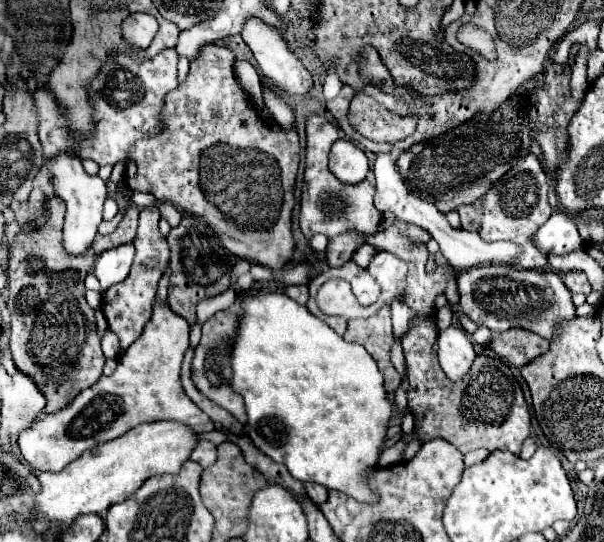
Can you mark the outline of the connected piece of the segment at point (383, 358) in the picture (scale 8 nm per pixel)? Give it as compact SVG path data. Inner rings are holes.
M380 309L380 313L368 317L368 319L350 319L346 333L346 341L360 343L378 363L378 369L384 375L384 387L386 391L394 391L400 385L400 373L390 363L390 347L394 343L392 337L392 319L390 309Z

